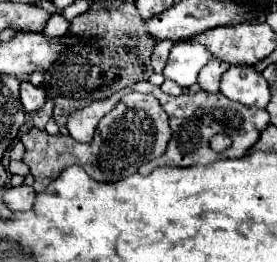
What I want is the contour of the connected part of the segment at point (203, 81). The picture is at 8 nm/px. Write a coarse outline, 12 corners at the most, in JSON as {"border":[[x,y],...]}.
{"border":[[208,61],[198,73],[198,85],[208,93],[220,91],[220,75],[230,65]]}

